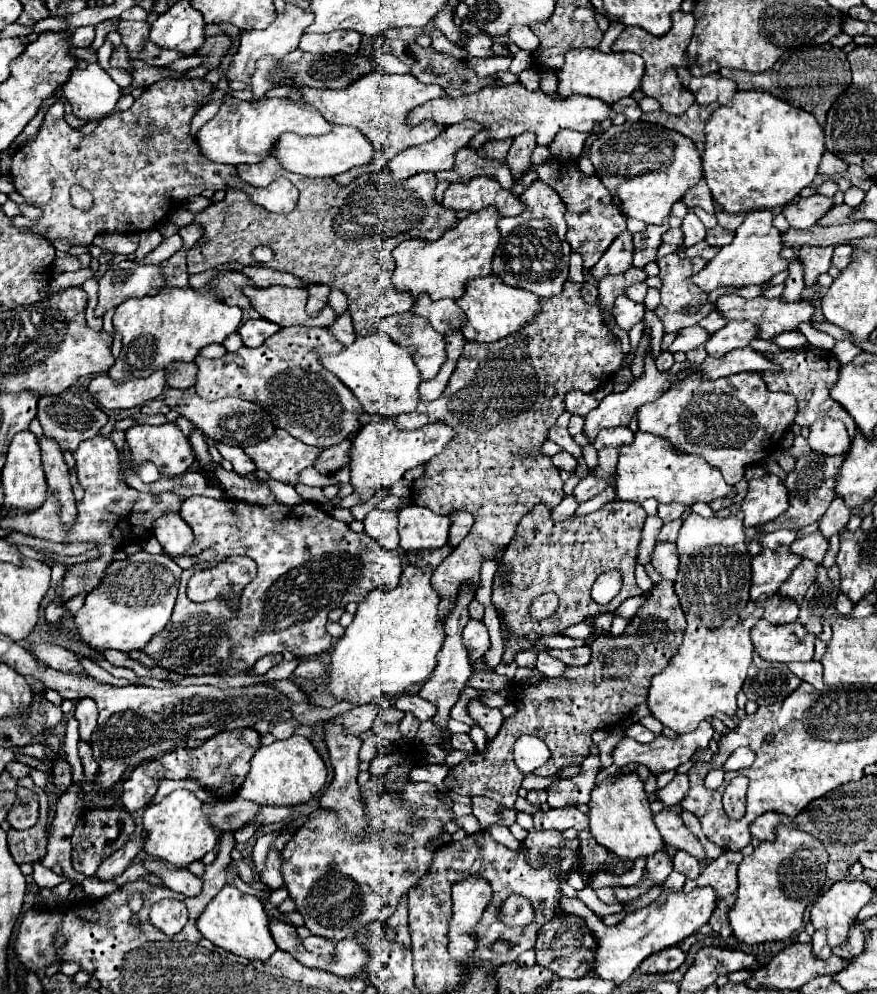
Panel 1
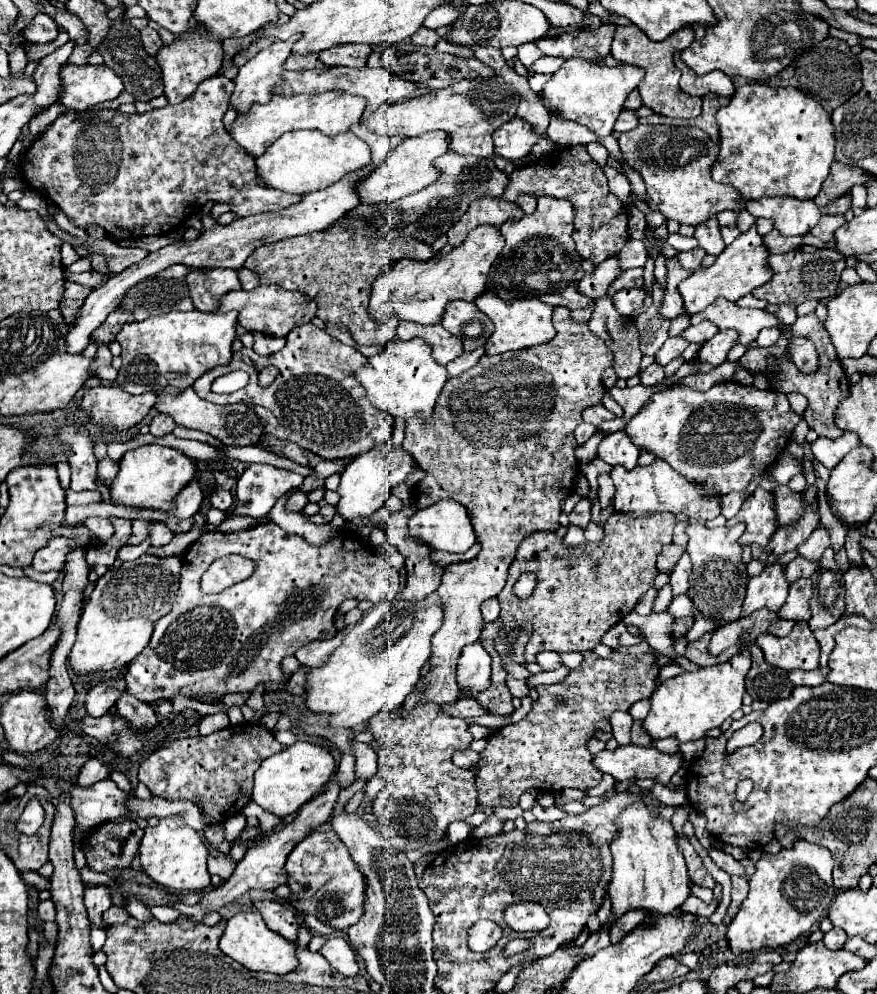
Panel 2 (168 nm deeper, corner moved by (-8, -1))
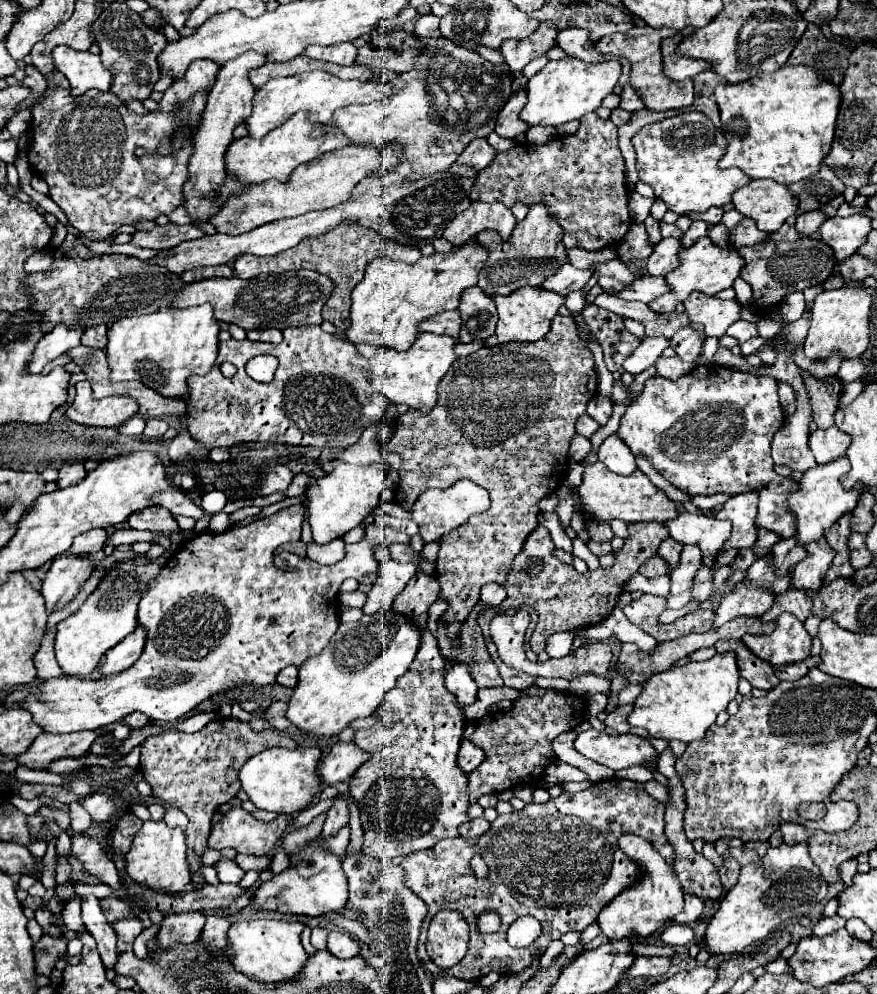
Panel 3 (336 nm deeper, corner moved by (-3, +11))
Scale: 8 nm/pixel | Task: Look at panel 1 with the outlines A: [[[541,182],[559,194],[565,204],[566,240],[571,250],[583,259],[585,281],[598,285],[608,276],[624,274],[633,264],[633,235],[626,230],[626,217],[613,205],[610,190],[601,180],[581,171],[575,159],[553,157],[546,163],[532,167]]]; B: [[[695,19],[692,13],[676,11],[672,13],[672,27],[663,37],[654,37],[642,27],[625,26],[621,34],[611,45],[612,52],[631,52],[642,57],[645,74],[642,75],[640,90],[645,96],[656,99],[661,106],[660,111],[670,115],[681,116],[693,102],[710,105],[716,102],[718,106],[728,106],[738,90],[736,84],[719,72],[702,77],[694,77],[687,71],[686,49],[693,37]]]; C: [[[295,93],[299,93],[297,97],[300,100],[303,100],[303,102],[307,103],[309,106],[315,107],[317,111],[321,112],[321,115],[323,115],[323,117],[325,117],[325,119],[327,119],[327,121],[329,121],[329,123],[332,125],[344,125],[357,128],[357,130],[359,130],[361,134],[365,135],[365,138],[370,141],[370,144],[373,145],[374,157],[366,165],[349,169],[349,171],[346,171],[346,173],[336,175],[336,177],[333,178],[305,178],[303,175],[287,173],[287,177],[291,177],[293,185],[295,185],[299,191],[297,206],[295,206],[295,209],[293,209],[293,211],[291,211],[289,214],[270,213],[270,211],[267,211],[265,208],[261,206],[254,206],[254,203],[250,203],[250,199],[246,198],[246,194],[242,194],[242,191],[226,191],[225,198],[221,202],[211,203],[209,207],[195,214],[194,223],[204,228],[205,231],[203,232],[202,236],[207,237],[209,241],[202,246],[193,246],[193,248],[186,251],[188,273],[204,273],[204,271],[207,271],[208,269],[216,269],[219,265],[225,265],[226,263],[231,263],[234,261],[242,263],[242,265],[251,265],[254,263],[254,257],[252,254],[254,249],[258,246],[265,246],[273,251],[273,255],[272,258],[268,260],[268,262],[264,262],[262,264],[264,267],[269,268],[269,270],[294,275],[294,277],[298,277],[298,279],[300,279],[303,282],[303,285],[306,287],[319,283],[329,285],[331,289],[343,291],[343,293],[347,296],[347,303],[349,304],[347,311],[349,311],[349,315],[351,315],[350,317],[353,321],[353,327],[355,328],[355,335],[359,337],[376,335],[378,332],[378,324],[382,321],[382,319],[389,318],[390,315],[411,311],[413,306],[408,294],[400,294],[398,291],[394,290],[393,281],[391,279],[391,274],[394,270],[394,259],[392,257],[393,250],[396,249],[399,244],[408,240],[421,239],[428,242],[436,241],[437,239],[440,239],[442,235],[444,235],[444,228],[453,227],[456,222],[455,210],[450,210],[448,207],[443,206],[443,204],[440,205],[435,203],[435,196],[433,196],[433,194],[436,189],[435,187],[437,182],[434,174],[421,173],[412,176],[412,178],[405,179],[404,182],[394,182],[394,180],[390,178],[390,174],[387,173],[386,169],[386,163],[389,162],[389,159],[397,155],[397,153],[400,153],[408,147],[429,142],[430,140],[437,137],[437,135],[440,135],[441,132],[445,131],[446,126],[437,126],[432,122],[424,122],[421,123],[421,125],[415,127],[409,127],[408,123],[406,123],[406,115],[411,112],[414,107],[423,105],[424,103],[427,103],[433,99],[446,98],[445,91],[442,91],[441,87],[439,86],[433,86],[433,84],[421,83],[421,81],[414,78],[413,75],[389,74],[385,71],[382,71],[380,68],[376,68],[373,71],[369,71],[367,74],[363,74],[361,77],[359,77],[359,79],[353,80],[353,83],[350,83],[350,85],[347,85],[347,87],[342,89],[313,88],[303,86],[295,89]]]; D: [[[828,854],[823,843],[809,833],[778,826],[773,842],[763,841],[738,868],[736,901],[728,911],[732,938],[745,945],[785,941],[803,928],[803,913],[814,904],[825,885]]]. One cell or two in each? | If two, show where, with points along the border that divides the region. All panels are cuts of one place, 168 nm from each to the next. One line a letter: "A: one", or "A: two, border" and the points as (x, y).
A: two, border (626, 230), (609, 245), (588, 271), (589, 275), (598, 281)
B: two, border (686, 67), (679, 66), (676, 69), (677, 77), (680, 84), (694, 96), (696, 101)
C: two, border (385, 168), (377, 172), (361, 174), (340, 187), (332, 180), (333, 178)
D: one

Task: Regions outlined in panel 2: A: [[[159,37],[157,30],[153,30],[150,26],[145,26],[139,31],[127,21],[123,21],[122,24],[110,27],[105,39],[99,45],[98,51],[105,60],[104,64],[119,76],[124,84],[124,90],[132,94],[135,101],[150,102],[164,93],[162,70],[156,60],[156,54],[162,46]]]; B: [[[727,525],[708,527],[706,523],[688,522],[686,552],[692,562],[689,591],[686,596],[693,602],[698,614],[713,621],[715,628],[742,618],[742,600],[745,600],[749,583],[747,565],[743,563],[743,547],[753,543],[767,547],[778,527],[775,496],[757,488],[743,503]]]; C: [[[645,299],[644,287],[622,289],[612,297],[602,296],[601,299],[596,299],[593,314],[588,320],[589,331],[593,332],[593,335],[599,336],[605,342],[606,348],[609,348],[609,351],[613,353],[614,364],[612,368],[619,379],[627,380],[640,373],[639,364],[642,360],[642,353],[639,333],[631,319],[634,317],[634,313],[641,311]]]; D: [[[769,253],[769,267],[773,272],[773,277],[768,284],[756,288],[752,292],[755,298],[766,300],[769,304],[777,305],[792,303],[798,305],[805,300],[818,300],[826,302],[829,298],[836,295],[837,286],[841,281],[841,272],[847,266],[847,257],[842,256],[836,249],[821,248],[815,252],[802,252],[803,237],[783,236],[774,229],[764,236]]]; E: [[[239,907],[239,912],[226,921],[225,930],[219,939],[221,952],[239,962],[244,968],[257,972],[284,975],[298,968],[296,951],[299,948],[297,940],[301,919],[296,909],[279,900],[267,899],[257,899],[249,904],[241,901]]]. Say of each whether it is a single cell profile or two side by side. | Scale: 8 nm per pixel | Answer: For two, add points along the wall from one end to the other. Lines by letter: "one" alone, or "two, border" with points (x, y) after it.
A: two, border (140, 31), (139, 39), (142, 47), (149, 55), (155, 57)
B: two, border (731, 522), (742, 522), (745, 525), (738, 538), (738, 543), (742, 547)
C: two, border (612, 297), (613, 306), (624, 316), (631, 318)
D: two, border (800, 249), (792, 249), (772, 255)
E: two, border (252, 903), (268, 927), (296, 945)

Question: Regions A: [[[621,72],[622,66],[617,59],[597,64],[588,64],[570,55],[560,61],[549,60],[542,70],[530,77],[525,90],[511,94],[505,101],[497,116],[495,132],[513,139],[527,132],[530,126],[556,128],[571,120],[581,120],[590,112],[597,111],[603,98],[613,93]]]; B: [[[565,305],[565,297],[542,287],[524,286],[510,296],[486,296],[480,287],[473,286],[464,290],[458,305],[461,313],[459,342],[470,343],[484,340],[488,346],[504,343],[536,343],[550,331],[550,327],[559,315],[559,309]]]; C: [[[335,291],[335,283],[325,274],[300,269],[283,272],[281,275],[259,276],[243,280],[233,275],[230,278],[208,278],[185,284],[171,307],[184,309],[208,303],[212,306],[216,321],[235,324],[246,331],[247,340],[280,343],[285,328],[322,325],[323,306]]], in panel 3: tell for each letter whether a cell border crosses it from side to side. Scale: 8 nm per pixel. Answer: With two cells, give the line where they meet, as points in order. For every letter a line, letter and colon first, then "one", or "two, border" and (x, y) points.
A: two, border (524, 90), (526, 100), (518, 116), (529, 126)
B: two, border (493, 298), (498, 317), (495, 330), (487, 341)
C: two, border (246, 331), (248, 329), (266, 327), (275, 327), (282, 331)

